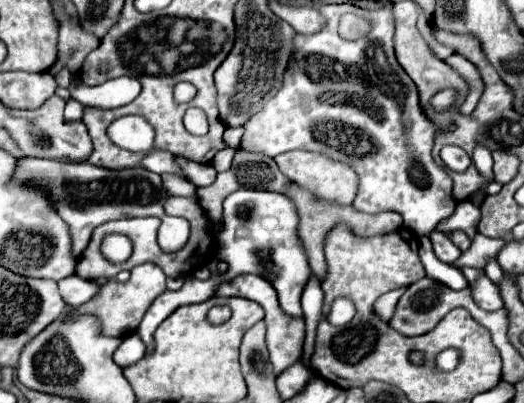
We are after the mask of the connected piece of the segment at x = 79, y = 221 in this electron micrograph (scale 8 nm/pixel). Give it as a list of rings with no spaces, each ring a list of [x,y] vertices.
[[[19,159],[17,175],[25,181],[33,181],[39,185],[45,185],[51,199],[55,201],[55,207],[59,209],[63,221],[71,229],[73,237],[73,253],[79,257],[83,249],[87,247],[91,233],[95,227],[113,221],[113,219],[131,219],[131,217],[163,217],[165,209],[163,203],[169,199],[167,189],[163,187],[161,175],[151,173],[143,167],[133,169],[103,169],[95,167],[87,161],[65,165],[59,161],[49,159]]]

